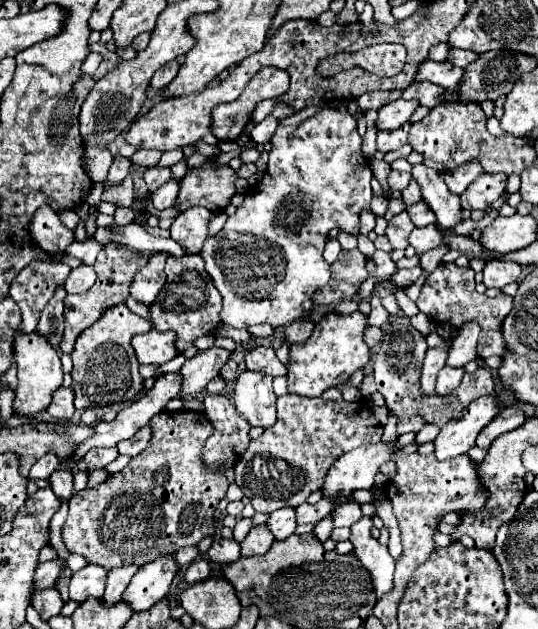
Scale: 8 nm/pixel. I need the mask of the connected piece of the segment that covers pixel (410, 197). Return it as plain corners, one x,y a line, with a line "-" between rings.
410,181
410,185
402,191
402,199
404,199
404,205
414,205
416,201
422,201
422,195
420,195
420,187
416,185
416,181

